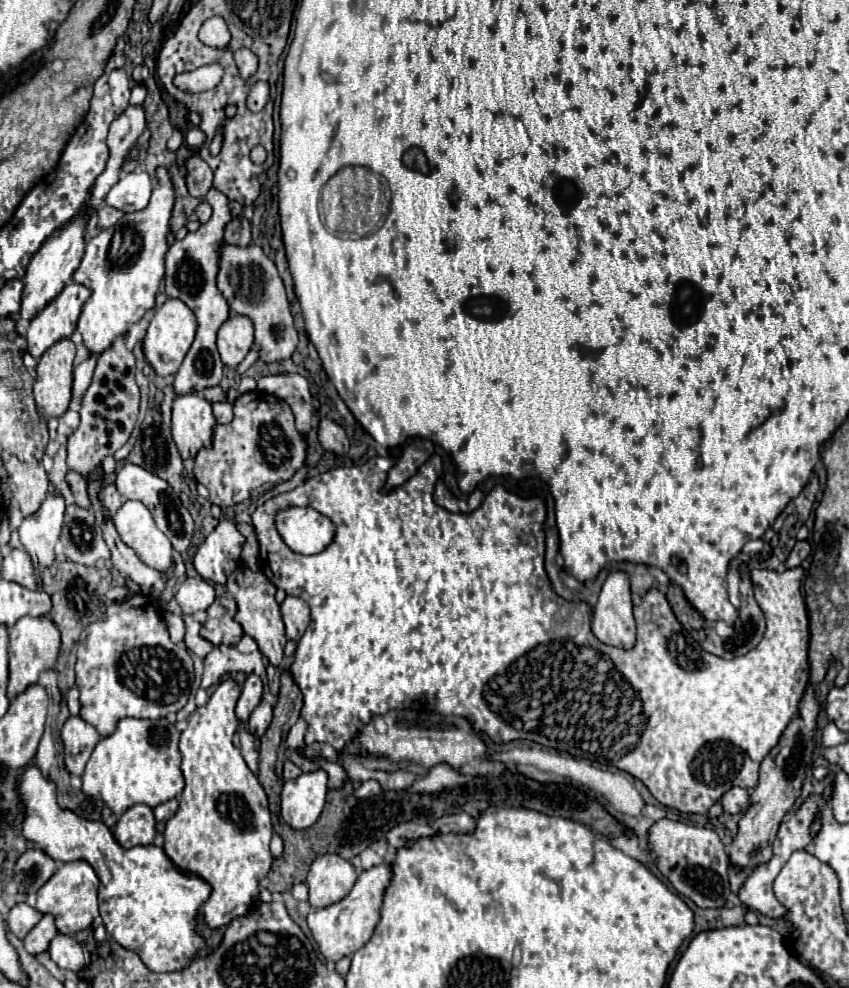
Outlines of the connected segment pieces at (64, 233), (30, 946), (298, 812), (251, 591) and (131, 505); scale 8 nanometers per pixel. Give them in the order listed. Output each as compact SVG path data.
M84 206L80 214L76 214L74 218L70 218L70 222L66 222L66 226L58 228L44 244L42 250L38 250L38 254L34 254L28 270L26 270L26 278L24 278L24 294L22 294L22 310L20 316L30 320L38 310L42 310L42 306L46 306L46 302L50 302L64 286L64 282L68 278L72 278L74 270L80 266L82 256L84 256L84 234L86 234L86 226L88 220L94 216L94 208L92 206Z
M44 914L42 920L26 934L24 938L24 948L34 956L40 954L44 950L48 950L50 938L54 938L54 934L58 934L56 926L54 926L54 918L52 914Z
M324 770L308 772L308 774L298 776L296 780L284 782L284 788L282 788L284 806L280 808L280 816L282 816L282 810L284 810L284 822L292 830L310 828L320 818L320 814L322 814L322 808L326 804L326 792L328 792L328 774Z
M240 568L234 574L230 574L226 590L234 596L236 604L238 604L238 622L244 628L244 632L248 636L252 636L260 648L260 652L270 660L272 666L280 666L282 658L284 658L284 646L288 642L286 632L284 632L284 622L282 622L282 614L280 614L280 606L274 600L276 594L276 586L262 574L262 572L252 572L250 568Z
M124 502L112 522L122 540L146 566L158 572L166 572L172 566L172 544L166 534L158 530L150 510L142 502Z

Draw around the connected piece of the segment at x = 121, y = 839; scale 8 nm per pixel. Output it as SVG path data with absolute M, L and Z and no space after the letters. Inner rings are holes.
M136 804L128 808L114 830L114 838L122 848L134 848L142 844L152 844L156 836L156 820L154 812L146 804Z

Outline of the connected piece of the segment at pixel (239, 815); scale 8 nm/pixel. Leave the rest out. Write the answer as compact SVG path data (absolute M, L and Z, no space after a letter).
M226 680L226 682L220 682L218 688L214 690L214 694L210 696L208 704L202 706L202 708L196 708L196 712L188 718L188 728L182 732L180 736L180 754L182 754L182 774L184 774L184 780L186 780L186 786L184 786L184 792L180 796L180 806L178 806L178 812L168 820L166 824L166 830L164 830L164 852L166 856L172 860L172 864L182 870L182 872L188 872L188 874L194 874L198 878L202 878L204 882L210 884L212 888L212 894L210 898L202 904L202 914L204 914L204 922L208 928L222 928L226 924L230 924L234 918L240 918L244 916L250 906L252 906L252 900L258 898L260 894L260 880L268 874L274 858L270 854L270 838L272 838L272 820L270 820L270 810L268 810L268 798L266 798L266 792L262 788L262 784L258 782L256 774L248 768L248 764L244 762L242 754L240 754L240 740L238 740L238 718L234 714L234 708L236 708L236 702L240 698L240 686L234 682L234 680Z

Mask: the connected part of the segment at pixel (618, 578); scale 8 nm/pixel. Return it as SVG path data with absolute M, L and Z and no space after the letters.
M626 572L608 574L598 602L592 610L594 636L610 646L630 648L636 640L636 624L632 616L630 582Z

